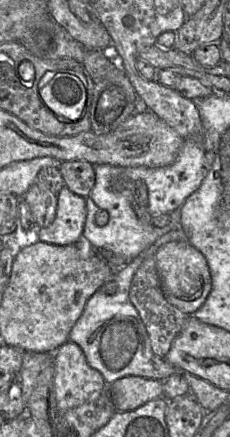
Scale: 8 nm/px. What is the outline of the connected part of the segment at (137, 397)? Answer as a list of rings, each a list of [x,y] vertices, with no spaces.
[[[124,377],[110,385],[110,393],[117,411],[133,411],[151,400],[164,397],[163,381]]]

